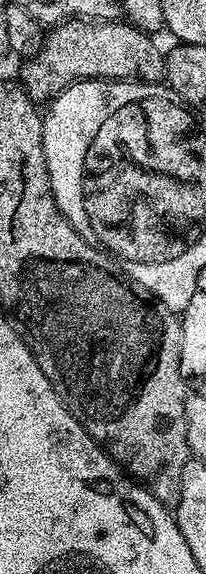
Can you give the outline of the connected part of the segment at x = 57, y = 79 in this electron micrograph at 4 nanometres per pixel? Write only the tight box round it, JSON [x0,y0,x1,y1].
[20,19,166,101]

